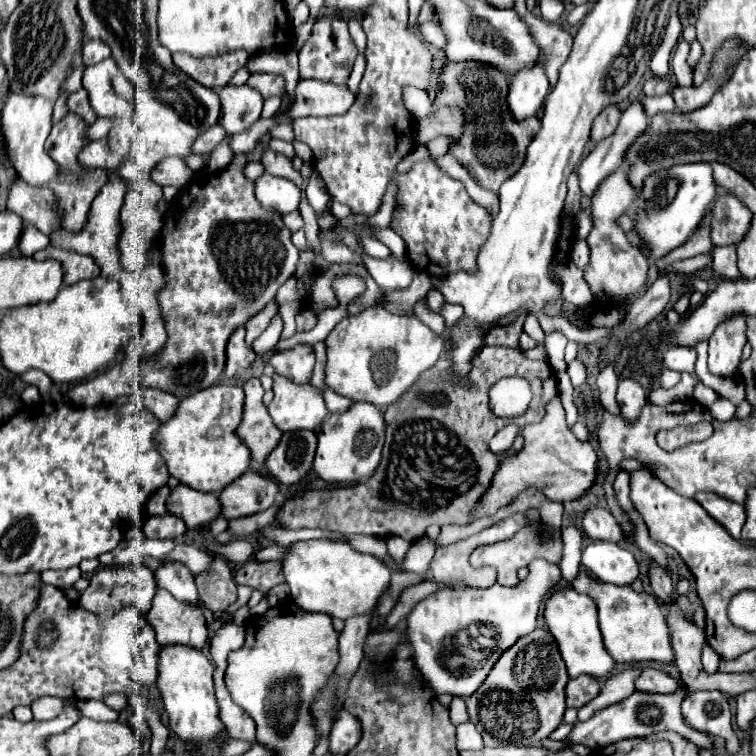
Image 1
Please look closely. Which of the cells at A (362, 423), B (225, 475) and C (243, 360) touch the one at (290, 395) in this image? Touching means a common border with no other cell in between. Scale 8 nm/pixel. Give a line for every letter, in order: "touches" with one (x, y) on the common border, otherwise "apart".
A: touches (321, 421)
B: apart
C: apart

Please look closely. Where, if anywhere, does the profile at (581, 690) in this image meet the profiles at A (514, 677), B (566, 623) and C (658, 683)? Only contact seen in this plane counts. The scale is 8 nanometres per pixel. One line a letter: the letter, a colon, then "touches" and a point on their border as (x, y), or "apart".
A: touches (564, 692)
B: touches (586, 674)
C: apart

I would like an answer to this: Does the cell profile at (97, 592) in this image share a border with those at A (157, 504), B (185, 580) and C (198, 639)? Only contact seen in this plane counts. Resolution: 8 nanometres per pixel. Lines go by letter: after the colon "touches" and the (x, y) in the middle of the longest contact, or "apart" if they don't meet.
A: apart
B: touches (155, 579)
C: touches (151, 603)

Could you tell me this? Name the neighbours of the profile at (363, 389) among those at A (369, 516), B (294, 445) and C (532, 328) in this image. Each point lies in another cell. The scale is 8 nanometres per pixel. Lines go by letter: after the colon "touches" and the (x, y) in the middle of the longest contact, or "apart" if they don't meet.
A: touches (412, 384)
B: apart
C: apart

